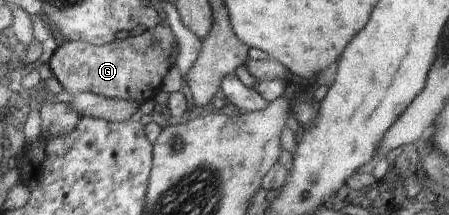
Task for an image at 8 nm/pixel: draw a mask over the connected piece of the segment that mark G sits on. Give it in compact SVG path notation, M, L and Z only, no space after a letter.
M164 22L139 36L130 35L103 46L86 44L81 40L65 41L59 44L43 70L62 83L68 96L87 92L142 104L154 99L161 90L165 75L173 67L171 56L175 44L176 38Z

